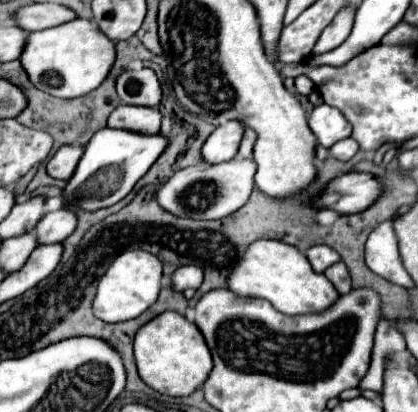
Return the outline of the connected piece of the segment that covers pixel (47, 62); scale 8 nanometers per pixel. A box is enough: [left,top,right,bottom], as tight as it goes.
[19,18,115,98]

